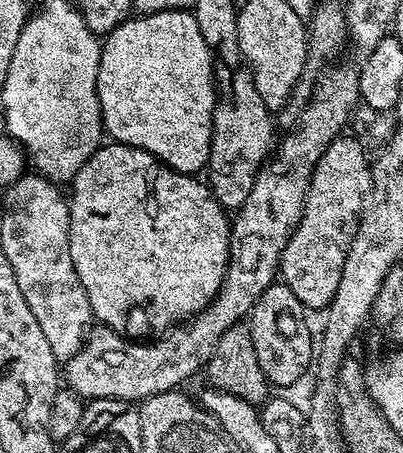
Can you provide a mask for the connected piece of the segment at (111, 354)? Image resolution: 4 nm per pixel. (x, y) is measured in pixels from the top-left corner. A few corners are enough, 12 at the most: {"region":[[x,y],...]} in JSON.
{"region":[[331,64],[233,214],[218,294],[149,343],[91,332],[69,392],[141,403],[207,368],[275,284],[314,164],[359,108]]}

